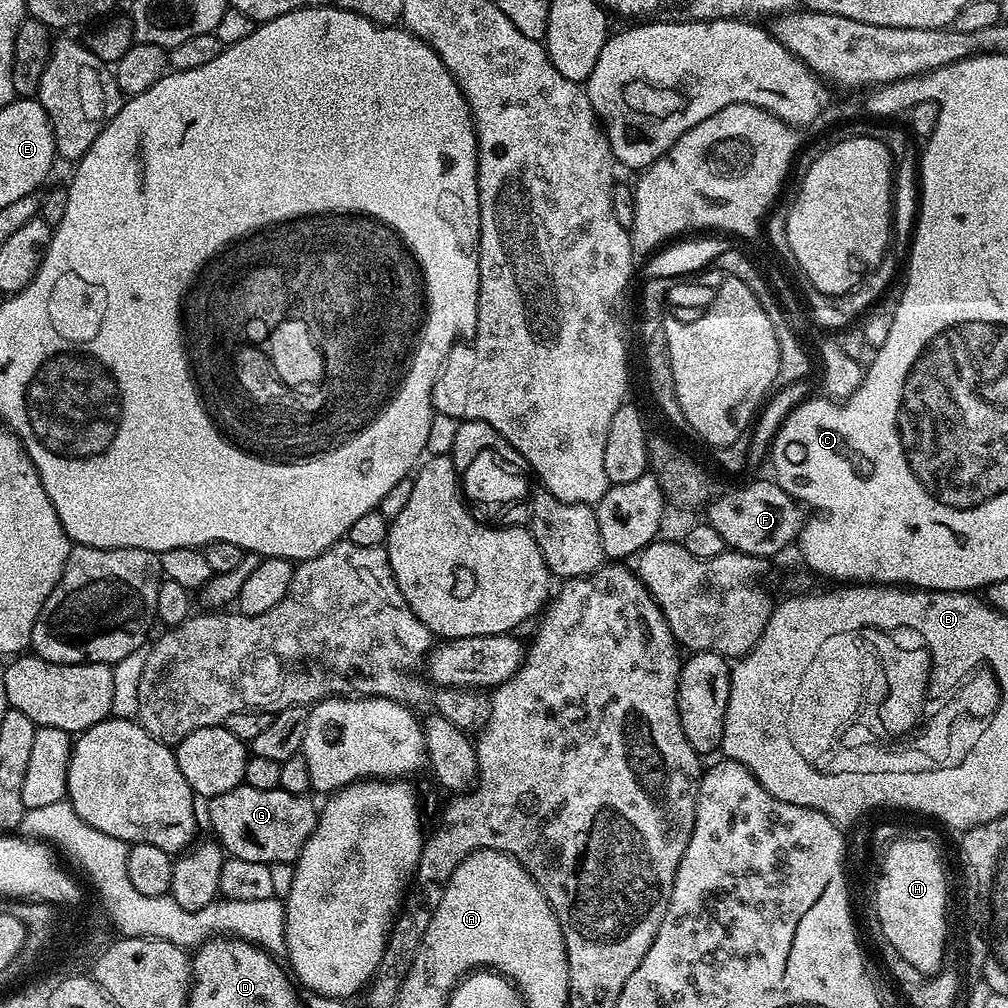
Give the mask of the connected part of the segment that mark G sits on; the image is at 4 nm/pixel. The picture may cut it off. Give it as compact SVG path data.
M239 784L234 790L226 790L226 794L218 794L207 801L211 835L228 856L269 866L291 865L316 828L318 808L308 799L307 795L290 794L280 787L254 790L254 786Z

